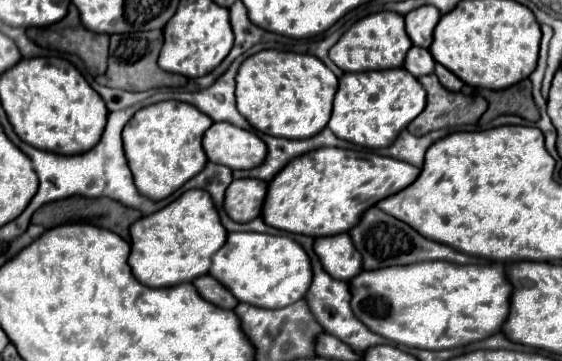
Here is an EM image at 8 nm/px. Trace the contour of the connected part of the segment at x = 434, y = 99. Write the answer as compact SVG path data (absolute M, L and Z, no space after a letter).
M435 74L419 78L427 92L425 110L409 124L409 132L425 136L439 128L453 128L463 124L475 124L487 110L487 102L481 96L463 96L461 92L445 90Z

